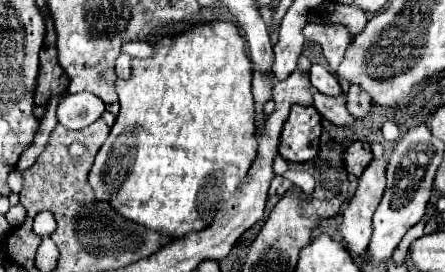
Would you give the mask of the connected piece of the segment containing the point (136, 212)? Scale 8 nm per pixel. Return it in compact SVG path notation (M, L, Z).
M215 21L215 23L199 25L181 35L175 35L175 37L163 37L153 47L155 47L153 57L131 61L133 77L129 81L117 79L117 83L115 83L121 111L117 115L115 125L111 127L107 141L103 143L103 147L99 149L99 153L95 157L93 169L89 173L89 185L93 187L95 201L109 201L109 205L115 207L115 211L119 211L125 219L129 219L137 225L143 225L145 229L167 235L169 239L177 239L177 237L183 237L185 233L201 231L207 225L211 225L211 221L215 219L215 213L227 201L227 195L237 193L237 189L241 187L241 181L245 179L245 175L253 163L255 149L257 149L257 141L253 141L253 129L255 129L255 103L253 103L253 95L251 95L253 65L245 55L243 37L239 35L239 29L231 21Z

